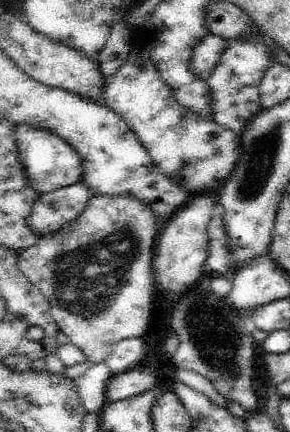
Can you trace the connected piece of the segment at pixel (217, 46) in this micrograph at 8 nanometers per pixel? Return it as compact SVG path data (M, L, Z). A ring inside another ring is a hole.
M210 33L202 43L197 44L194 55L197 76L209 81L230 48L230 44L231 42L214 33Z

